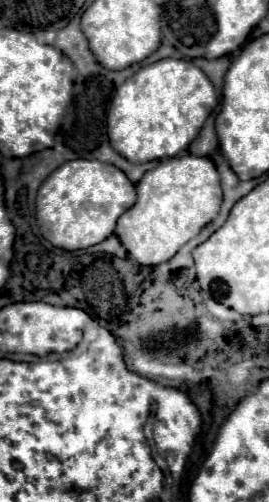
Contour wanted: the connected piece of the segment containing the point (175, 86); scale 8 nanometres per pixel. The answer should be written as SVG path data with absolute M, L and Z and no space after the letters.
M161 59L141 67L119 89L107 115L111 147L131 163L175 157L197 137L209 113L217 107L217 93L207 75L191 61Z

